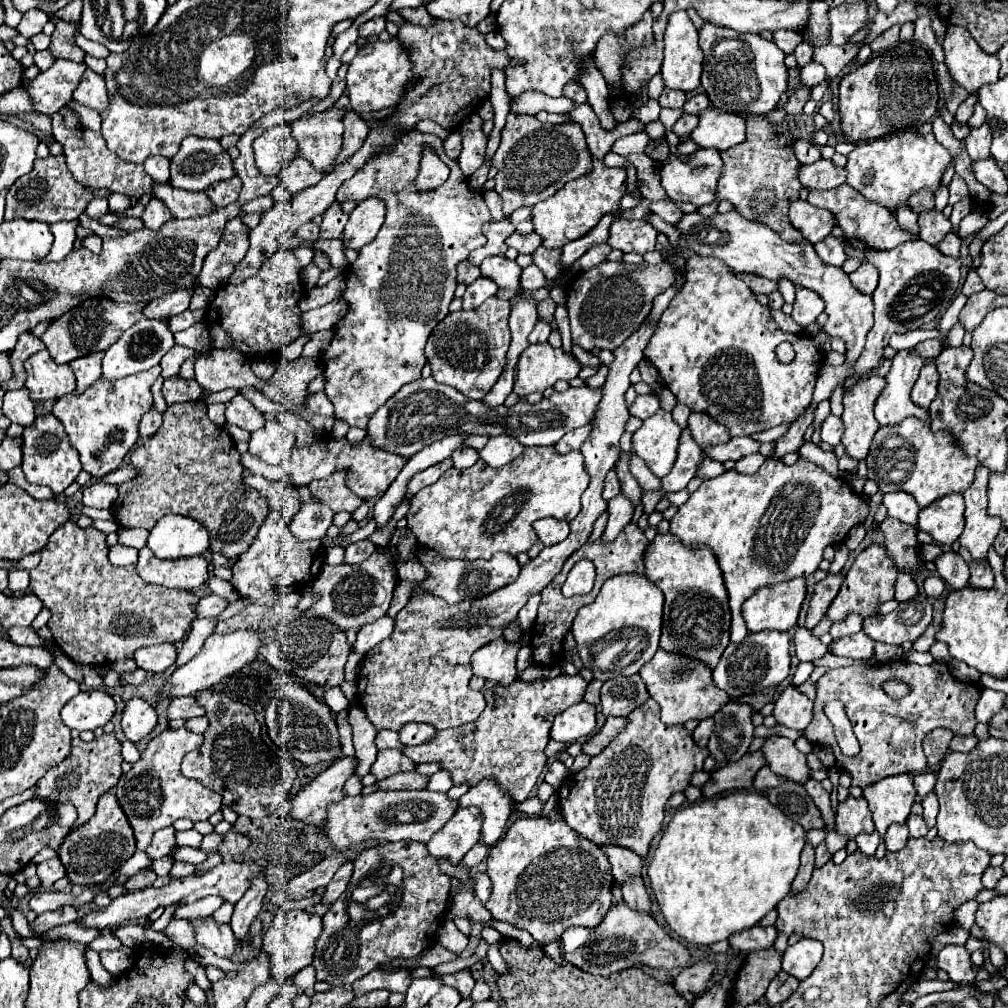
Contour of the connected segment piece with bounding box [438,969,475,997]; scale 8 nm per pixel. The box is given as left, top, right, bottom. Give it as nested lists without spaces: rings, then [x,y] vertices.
[[[469,969],[457,971],[457,973],[453,973],[453,975],[441,975],[438,978],[441,983],[457,989],[463,997],[469,997],[469,993],[471,993],[471,989],[473,989],[473,983],[475,983],[475,979],[473,979],[473,975],[471,975]]]

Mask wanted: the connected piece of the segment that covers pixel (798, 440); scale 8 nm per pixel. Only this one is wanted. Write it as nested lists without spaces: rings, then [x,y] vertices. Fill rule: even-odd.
[[[807,407],[803,415],[799,415],[787,429],[785,435],[781,435],[777,439],[777,451],[773,457],[781,459],[785,453],[789,451],[799,451],[799,447],[803,445],[803,433],[805,429],[813,423],[813,417],[815,417],[815,407]]]

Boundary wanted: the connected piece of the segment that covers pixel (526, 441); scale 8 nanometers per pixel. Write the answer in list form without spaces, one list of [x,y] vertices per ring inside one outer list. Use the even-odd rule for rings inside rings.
[[[417,379],[405,387],[389,403],[385,403],[379,411],[375,411],[373,419],[367,425],[367,437],[375,447],[385,447],[385,451],[393,451],[397,455],[405,455],[409,459],[421,447],[427,447],[439,439],[445,439],[453,433],[465,435],[511,435],[521,445],[553,445],[571,429],[589,425],[595,407],[601,401],[601,389],[567,389],[565,393],[553,393],[551,397],[543,397],[539,403],[531,405],[525,399],[515,403],[513,407],[487,407],[483,401],[473,401],[461,395],[457,389],[437,383],[435,379]]]

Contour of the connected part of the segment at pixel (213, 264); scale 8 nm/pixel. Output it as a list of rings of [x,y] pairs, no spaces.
[[[243,213],[231,219],[221,235],[219,245],[205,257],[203,269],[197,281],[209,289],[219,289],[227,283],[227,277],[233,273],[233,267],[241,261],[249,247],[249,227],[243,223]]]

